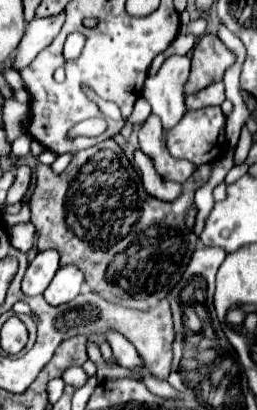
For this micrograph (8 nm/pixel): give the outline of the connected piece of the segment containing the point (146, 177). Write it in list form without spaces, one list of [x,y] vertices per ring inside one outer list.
[[[137,149],[134,152],[134,163],[141,173],[143,189],[147,189],[147,193],[149,193],[151,197],[157,197],[157,199],[161,199],[161,201],[175,201],[175,199],[181,195],[181,185],[161,179],[161,177],[157,175],[151,159],[149,159],[141,149]]]

